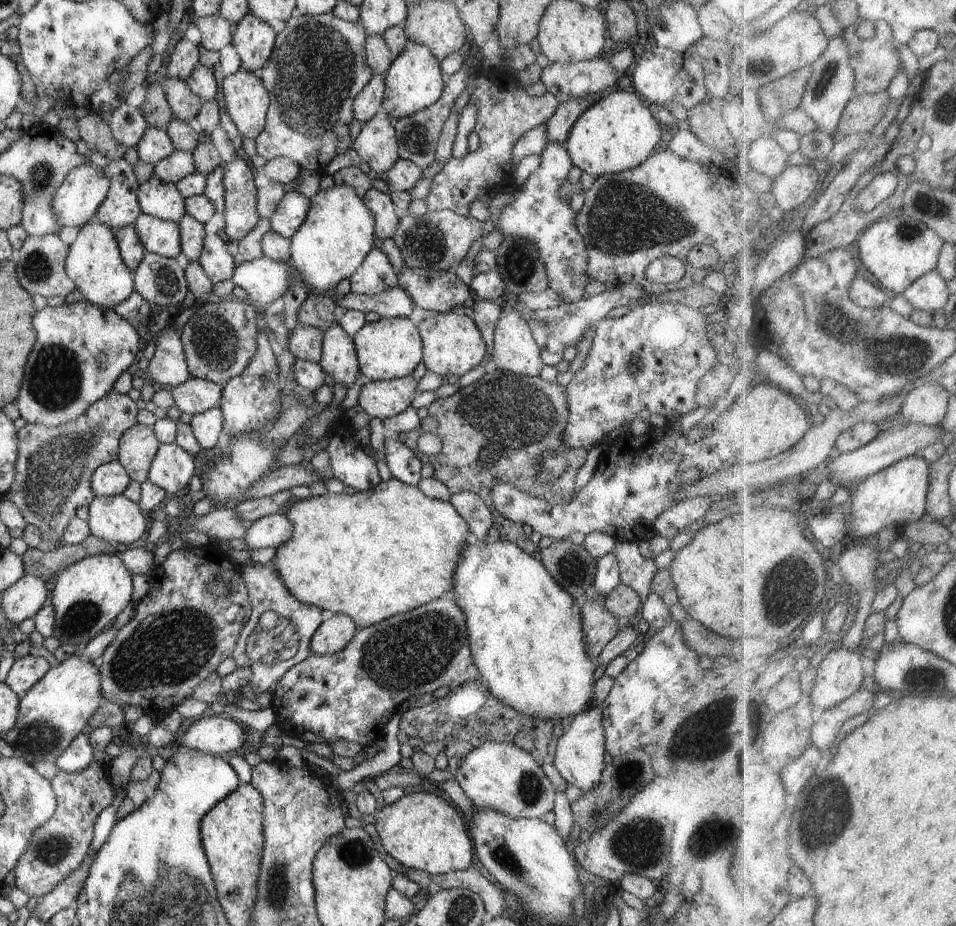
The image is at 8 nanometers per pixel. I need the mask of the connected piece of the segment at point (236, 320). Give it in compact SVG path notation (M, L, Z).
M233 297L225 298L223 301L220 299L209 300L199 304L197 311L184 324L180 336L191 377L224 385L228 380L240 375L250 365L257 350L256 336L260 332L256 319L259 309L256 307L257 305L250 301Z

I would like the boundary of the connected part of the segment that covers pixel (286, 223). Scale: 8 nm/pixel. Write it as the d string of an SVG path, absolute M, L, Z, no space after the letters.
M302 190L286 192L270 218L271 230L284 238L292 238L306 220L311 203Z

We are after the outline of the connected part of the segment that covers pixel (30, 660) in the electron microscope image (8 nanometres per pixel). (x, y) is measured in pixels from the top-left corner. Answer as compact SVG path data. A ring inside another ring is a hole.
M23 656L10 668L5 684L18 697L22 697L48 673L50 668L50 664L44 658Z

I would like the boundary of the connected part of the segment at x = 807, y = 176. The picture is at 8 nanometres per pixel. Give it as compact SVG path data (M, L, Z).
M789 166L775 181L772 192L784 211L798 212L799 206L814 194L818 184L820 172L814 166Z

